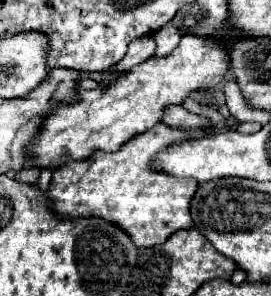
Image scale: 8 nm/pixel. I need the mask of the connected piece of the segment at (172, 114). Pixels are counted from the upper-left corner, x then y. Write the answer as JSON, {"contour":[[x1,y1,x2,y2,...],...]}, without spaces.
{"contour":[[172,104,172,106,166,106,166,108,164,108,162,122,168,124,168,126,174,126,174,128,192,128,192,126,212,128,212,122,210,122,210,120,200,118,198,114,192,114,192,112,184,110,184,108,178,106,178,104]]}

